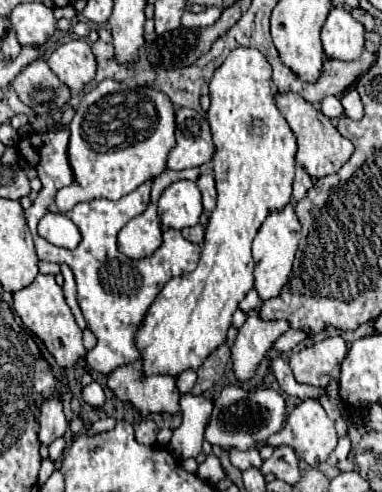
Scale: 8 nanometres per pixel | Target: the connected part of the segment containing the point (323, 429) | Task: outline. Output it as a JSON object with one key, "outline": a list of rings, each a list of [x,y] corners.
{"outline":[[[301,401],[287,417],[285,429],[275,435],[281,443],[291,445],[297,455],[311,467],[323,463],[337,445],[335,423],[327,417],[321,403]]]}

